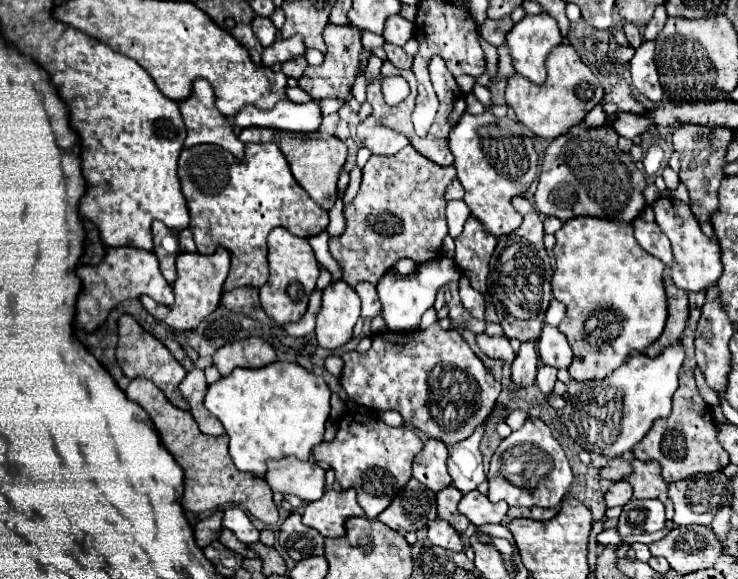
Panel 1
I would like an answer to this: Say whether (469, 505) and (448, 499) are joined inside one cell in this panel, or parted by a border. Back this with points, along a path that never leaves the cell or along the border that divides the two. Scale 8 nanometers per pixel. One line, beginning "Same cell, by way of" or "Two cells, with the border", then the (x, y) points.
Two cells, with the border (463, 495), (462, 500), (460, 500), (460, 503), (458, 504), (458, 510), (471, 523)

